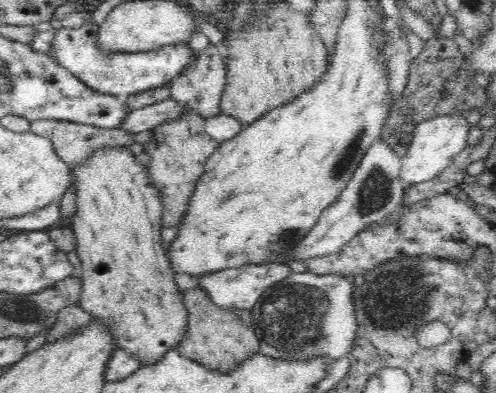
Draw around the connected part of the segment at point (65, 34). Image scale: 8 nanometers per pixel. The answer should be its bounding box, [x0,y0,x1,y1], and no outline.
[49,20,198,98]

